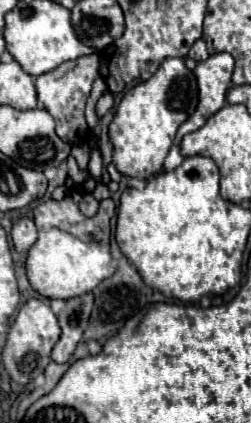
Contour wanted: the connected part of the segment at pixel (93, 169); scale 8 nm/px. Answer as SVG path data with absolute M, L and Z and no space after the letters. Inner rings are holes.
M92 150L88 170L90 170L90 174L92 174L92 178L94 178L96 182L102 180L102 166L104 166L104 164L102 164L102 156L100 156L100 152L98 152L98 150Z

